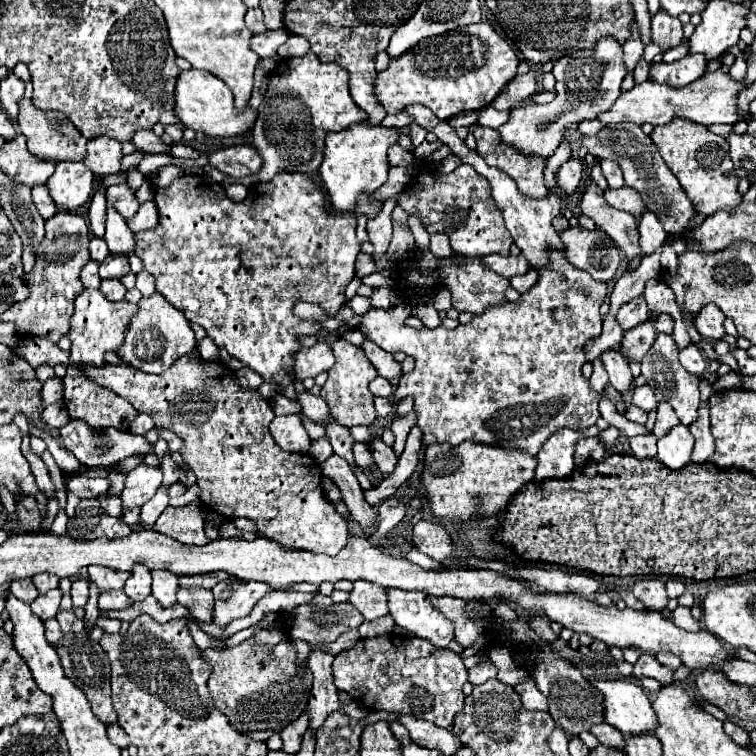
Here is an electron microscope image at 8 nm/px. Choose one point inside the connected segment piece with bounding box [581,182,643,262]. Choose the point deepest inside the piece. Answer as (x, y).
(622, 227)

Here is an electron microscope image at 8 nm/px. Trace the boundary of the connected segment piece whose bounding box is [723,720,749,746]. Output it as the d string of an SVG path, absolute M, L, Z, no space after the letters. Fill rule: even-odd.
M725 720L725 734L729 734L731 738L733 738L733 742L737 742L737 744L741 744L741 746L747 746L747 740L749 740L749 734L743 730L743 728L739 728L737 724L733 724L731 720Z

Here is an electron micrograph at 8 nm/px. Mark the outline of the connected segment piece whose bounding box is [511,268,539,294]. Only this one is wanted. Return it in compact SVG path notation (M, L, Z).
M531 268L527 274L513 276L513 278L511 278L511 286L513 286L517 292L525 294L525 292L529 292L529 288L533 288L533 284L537 282L537 278L539 278L539 274Z

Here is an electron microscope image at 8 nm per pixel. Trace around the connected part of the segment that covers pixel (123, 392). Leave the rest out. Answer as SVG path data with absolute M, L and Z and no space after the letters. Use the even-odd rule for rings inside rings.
M187 354L175 360L175 364L171 364L171 368L159 376L113 364L105 364L103 368L87 366L85 372L97 384L129 400L139 412L149 414L157 426L173 430L183 438L185 446L181 448L181 454L185 464L197 476L201 502L207 508L213 508L225 518L251 518L257 524L259 536L279 542L285 548L303 548L317 554L335 556L347 544L347 522L323 496L321 468L317 460L313 460L309 454L285 452L275 444L275 440L271 440L269 422L275 416L271 404L255 390L243 390L239 384L235 384L235 374L225 364L197 360L193 354Z

